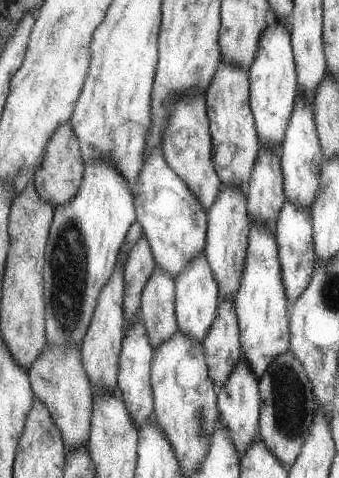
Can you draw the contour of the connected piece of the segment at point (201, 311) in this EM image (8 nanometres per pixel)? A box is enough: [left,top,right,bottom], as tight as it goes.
[174,249,219,342]

